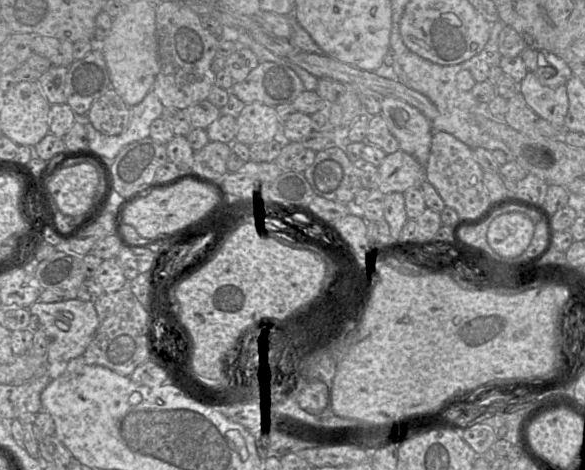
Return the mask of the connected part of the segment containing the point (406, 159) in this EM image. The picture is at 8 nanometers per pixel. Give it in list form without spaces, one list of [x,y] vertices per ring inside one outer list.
[[[401,150],[386,155],[377,168],[379,196],[404,193],[410,188],[420,187],[425,180],[425,168],[411,155]]]

